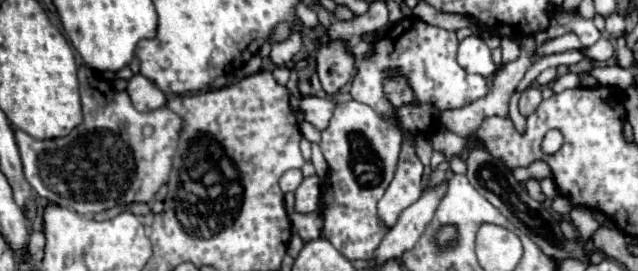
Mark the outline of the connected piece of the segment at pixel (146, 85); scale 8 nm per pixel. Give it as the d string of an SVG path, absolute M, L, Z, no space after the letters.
M134 75L128 81L126 93L130 95L132 105L138 111L152 111L152 109L158 109L166 103L166 95L152 81L144 79L142 75Z

